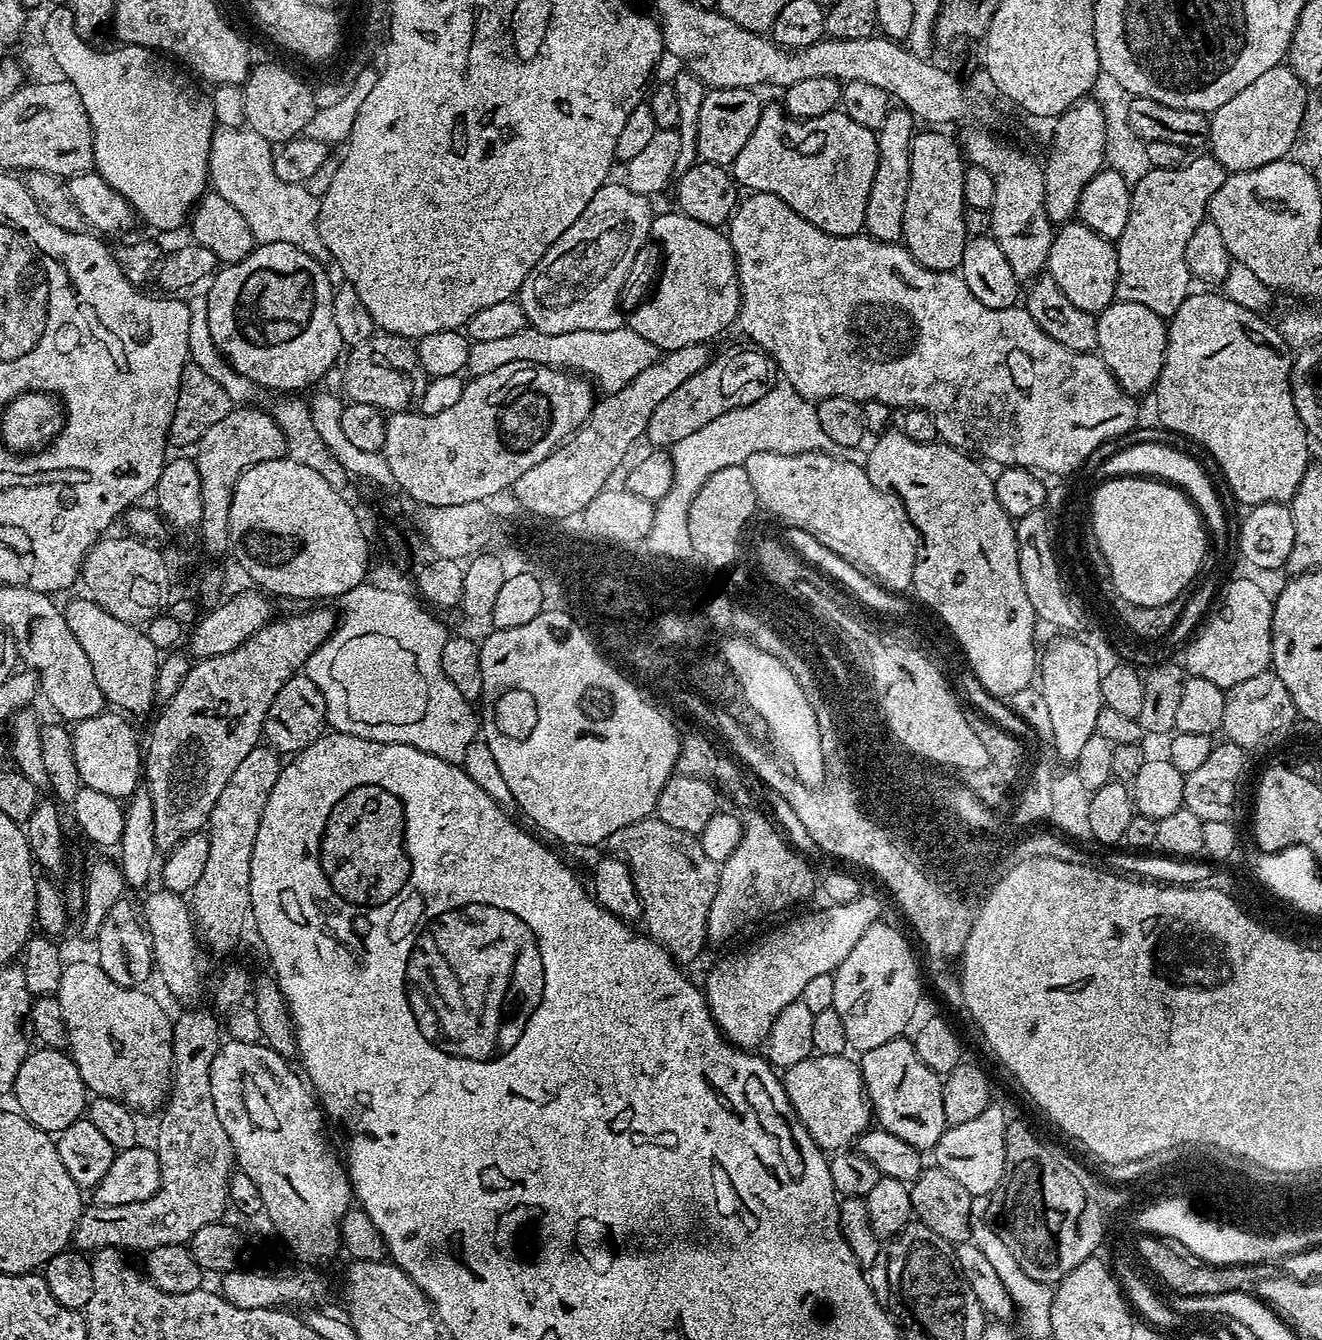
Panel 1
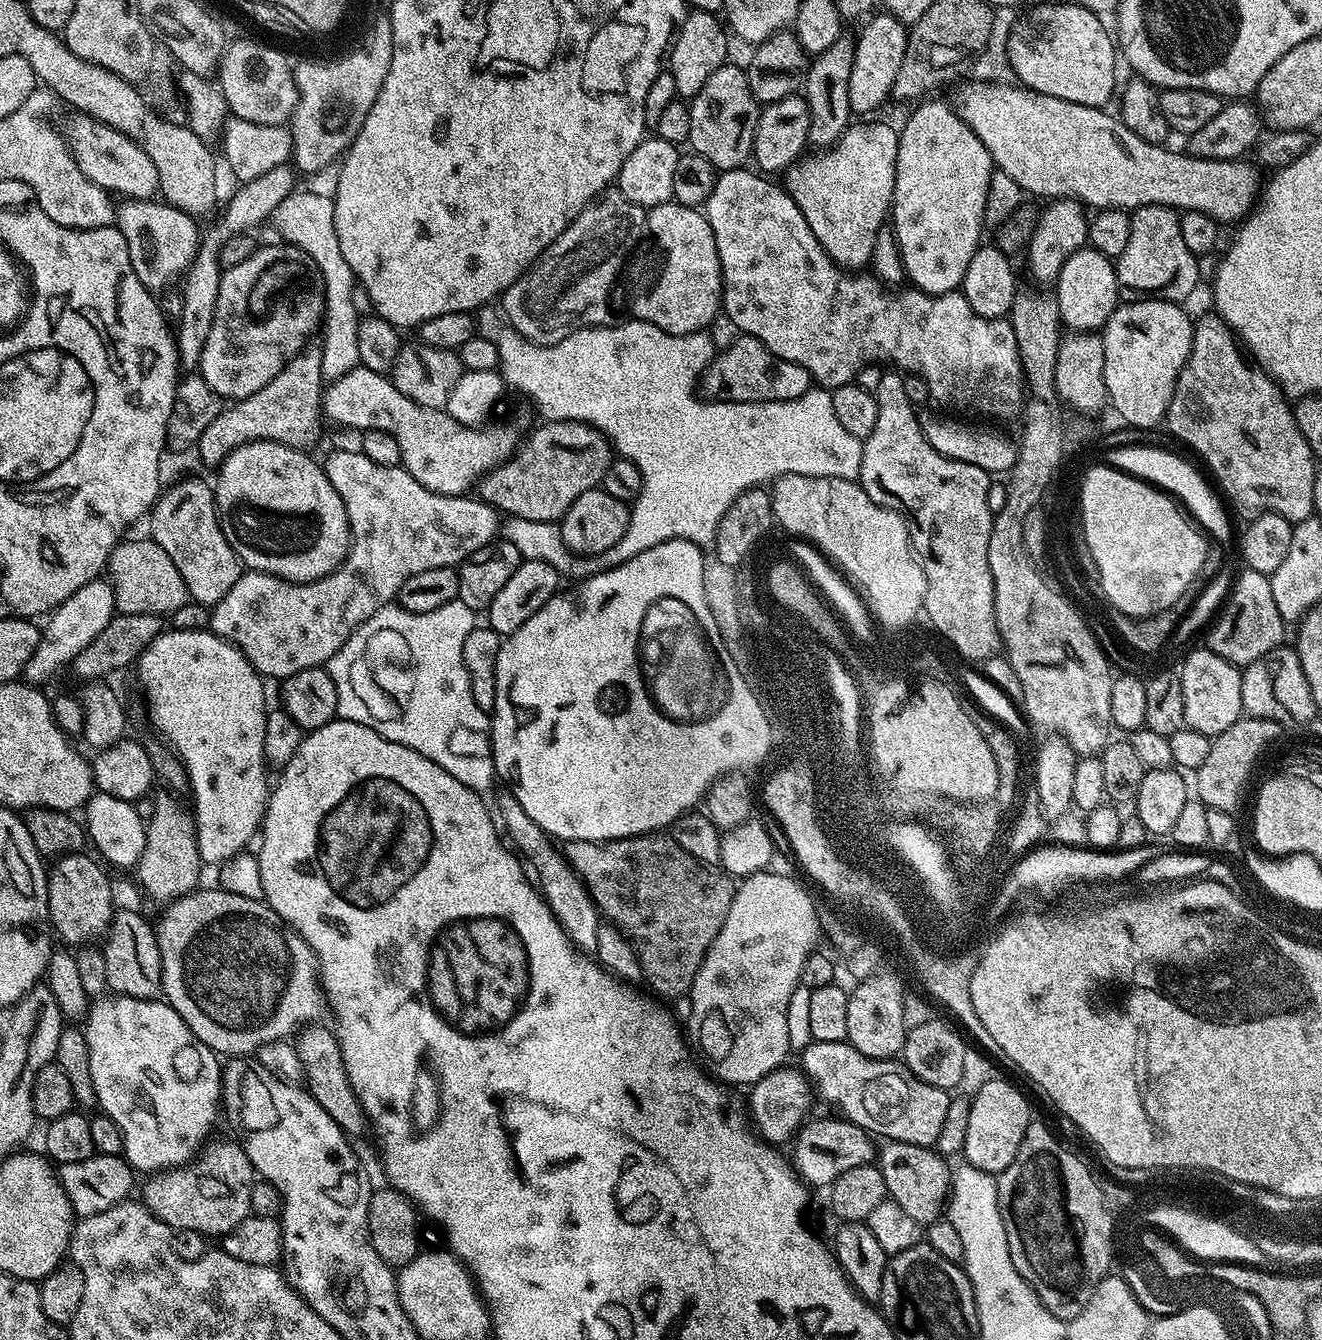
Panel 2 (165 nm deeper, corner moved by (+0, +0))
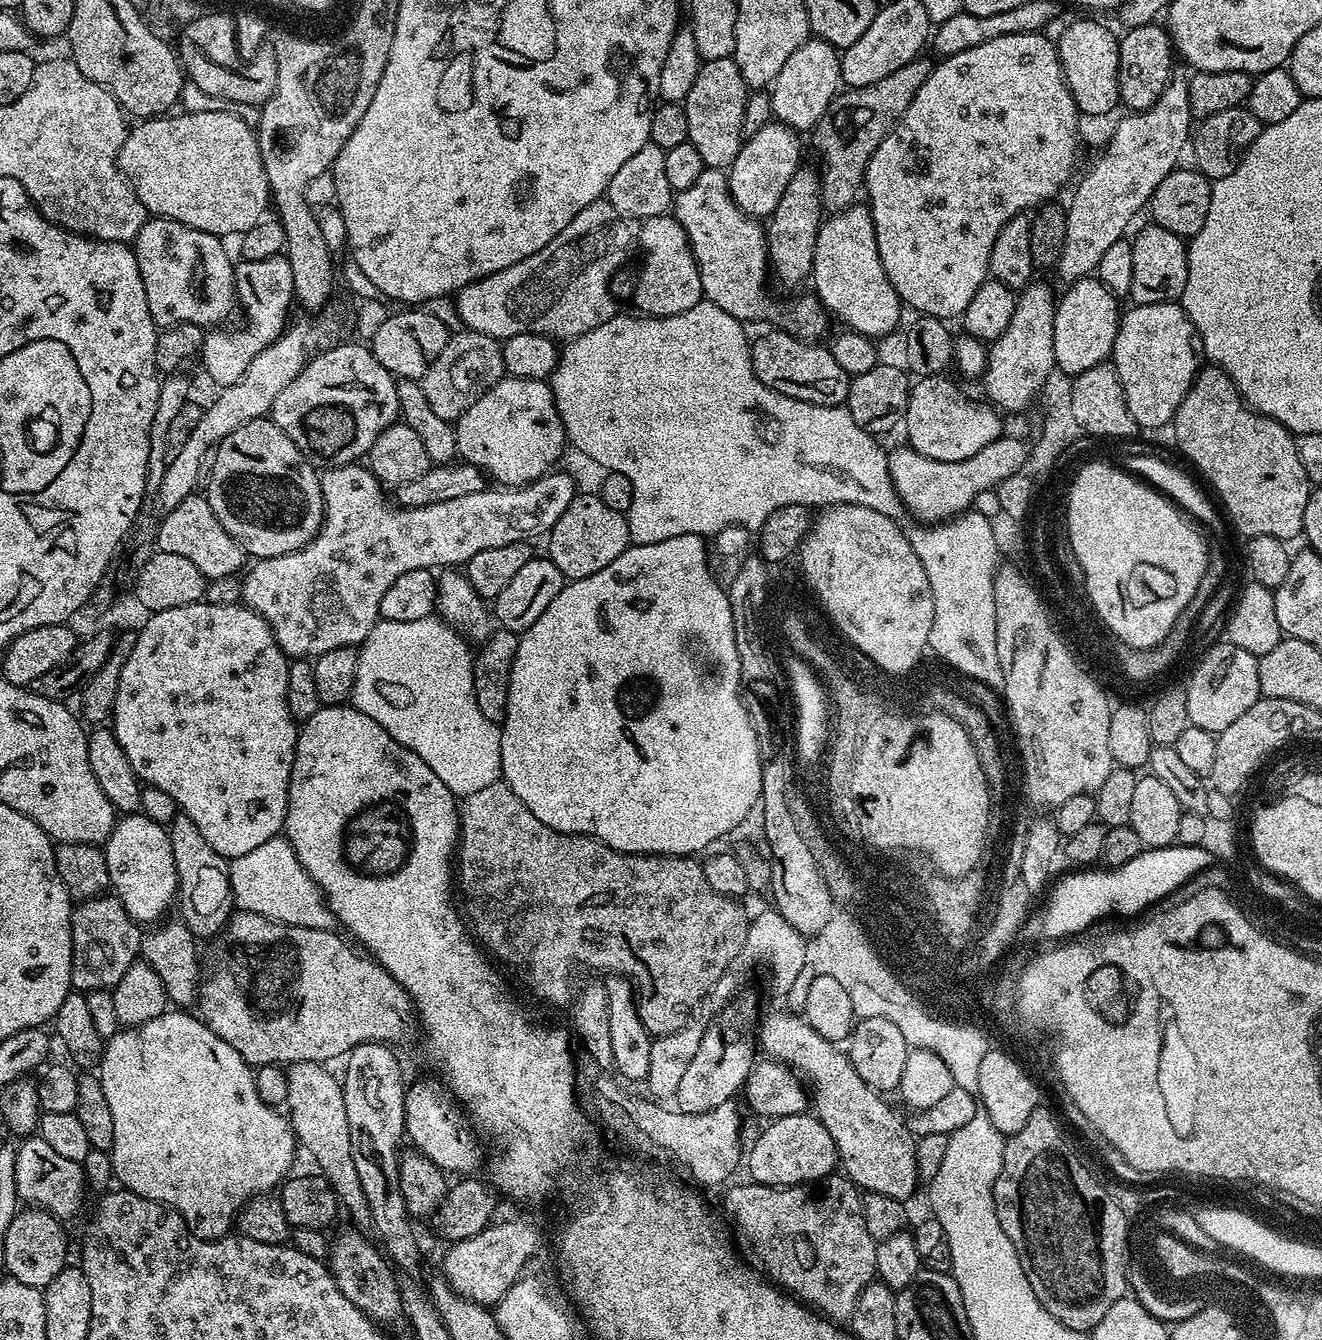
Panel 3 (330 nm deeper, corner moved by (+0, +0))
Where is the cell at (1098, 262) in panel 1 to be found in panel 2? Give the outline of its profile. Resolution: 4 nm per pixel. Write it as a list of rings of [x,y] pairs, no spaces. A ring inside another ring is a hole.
[[[1091,246],[1080,248],[1070,254],[1070,258],[1066,258],[1054,285],[1060,319],[1069,329],[1077,332],[1096,332],[1103,329],[1110,314],[1118,307],[1119,294],[1115,263]]]

